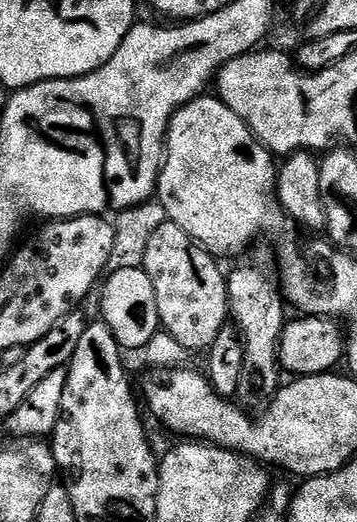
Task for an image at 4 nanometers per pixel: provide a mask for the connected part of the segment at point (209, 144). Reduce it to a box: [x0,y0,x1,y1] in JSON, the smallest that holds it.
[155,94,318,316]

